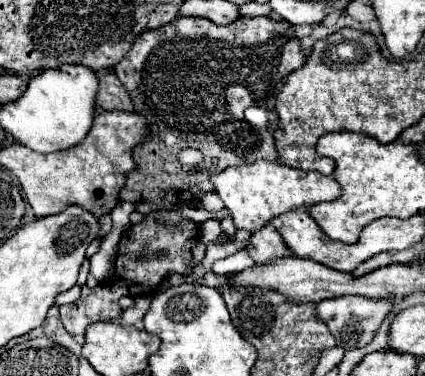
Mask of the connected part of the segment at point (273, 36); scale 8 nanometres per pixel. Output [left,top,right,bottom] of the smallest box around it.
[115,17,305,201]

